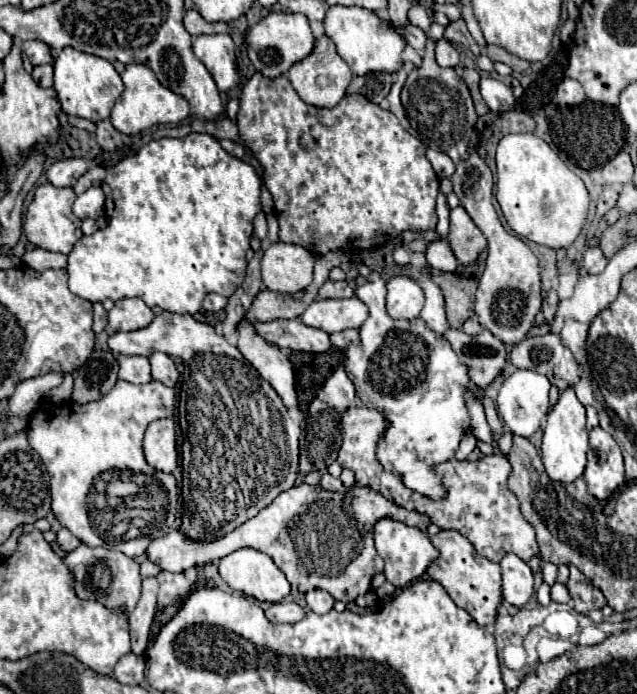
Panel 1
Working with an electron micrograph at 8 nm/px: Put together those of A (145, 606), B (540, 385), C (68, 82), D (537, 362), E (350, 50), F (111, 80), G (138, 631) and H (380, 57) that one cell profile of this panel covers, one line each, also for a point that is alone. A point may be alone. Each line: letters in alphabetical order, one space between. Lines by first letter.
A G
B
C F
D
E H

